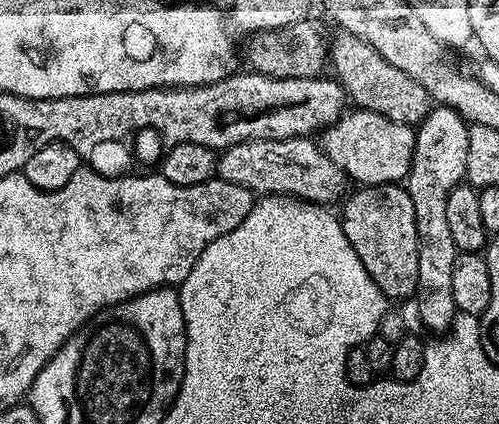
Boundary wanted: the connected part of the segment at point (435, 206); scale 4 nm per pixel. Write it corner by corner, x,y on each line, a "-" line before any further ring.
436,105
425,116
425,120
419,123
415,130
415,147
413,148
413,160
411,167
405,179
405,189
409,192
409,200
413,200
413,216
417,216
417,236
419,243
417,244
417,303
419,302
419,322
427,330
432,330
432,335
442,336
450,330
453,323
455,323
455,315
457,313
455,308
455,301
453,300
453,264
457,260
457,256
461,251
453,244
453,235
449,229
449,223
445,217
445,211
449,209
449,192
453,192
453,188
457,188
467,176
467,161
469,160
469,132
467,121
455,110
451,110
447,106

